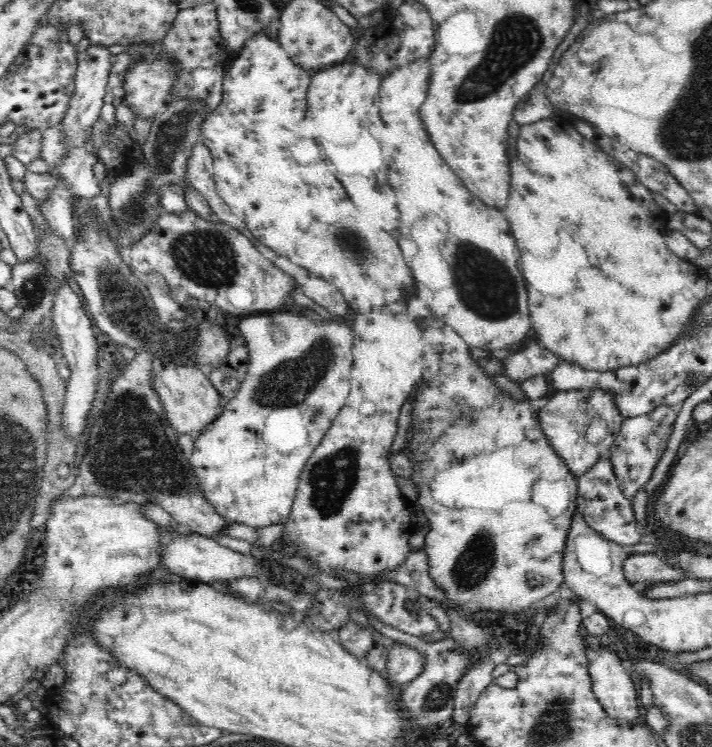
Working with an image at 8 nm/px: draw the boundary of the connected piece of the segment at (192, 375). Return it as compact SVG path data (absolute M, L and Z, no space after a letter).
M176 364L162 366L162 370L152 377L152 389L162 401L166 409L168 423L178 434L191 435L193 437L202 434L223 411L220 406L220 393L212 387L209 376L198 367Z

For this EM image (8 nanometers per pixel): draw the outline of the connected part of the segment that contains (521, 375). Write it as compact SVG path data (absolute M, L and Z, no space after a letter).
M530 338L527 345L522 346L522 350L510 353L503 362L503 376L518 384L534 376L552 373L560 364L560 359L554 353L550 353L546 346L541 346L535 339Z

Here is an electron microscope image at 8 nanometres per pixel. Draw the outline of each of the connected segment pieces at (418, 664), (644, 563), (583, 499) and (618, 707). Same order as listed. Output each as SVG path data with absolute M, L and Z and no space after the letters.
M395 642L389 650L387 668L384 672L388 682L399 691L423 670L423 654L407 644Z
M657 553L628 554L623 561L625 579L634 585L636 582L668 582L686 578L682 568L676 569L668 565Z
M610 456L600 458L586 474L582 474L578 479L577 511L582 513L588 526L606 540L612 540L625 547L646 540L641 536L642 529L634 514L633 500L626 499L622 487L618 486L619 482L613 471Z
M600 648L596 659L588 660L588 672L598 702L615 720L636 722L638 684L622 665L622 659L610 648Z

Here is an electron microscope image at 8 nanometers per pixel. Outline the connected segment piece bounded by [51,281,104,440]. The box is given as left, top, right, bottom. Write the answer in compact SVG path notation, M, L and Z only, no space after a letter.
M66 281L56 287L53 310L51 334L59 338L63 351L62 356L68 361L71 370L71 378L66 382L66 404L64 404L63 422L66 433L74 440L78 440L78 436L82 434L82 430L86 426L86 416L92 408L92 400L96 398L99 381L104 375L97 366L98 345L92 331L92 322L84 313L80 298L70 289Z

